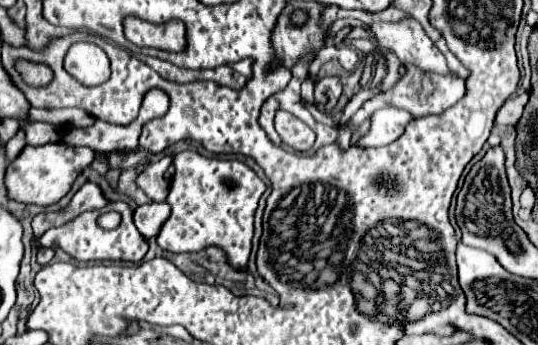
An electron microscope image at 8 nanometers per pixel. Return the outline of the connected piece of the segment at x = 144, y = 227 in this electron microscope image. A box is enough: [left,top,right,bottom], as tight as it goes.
[134,200,170,238]

